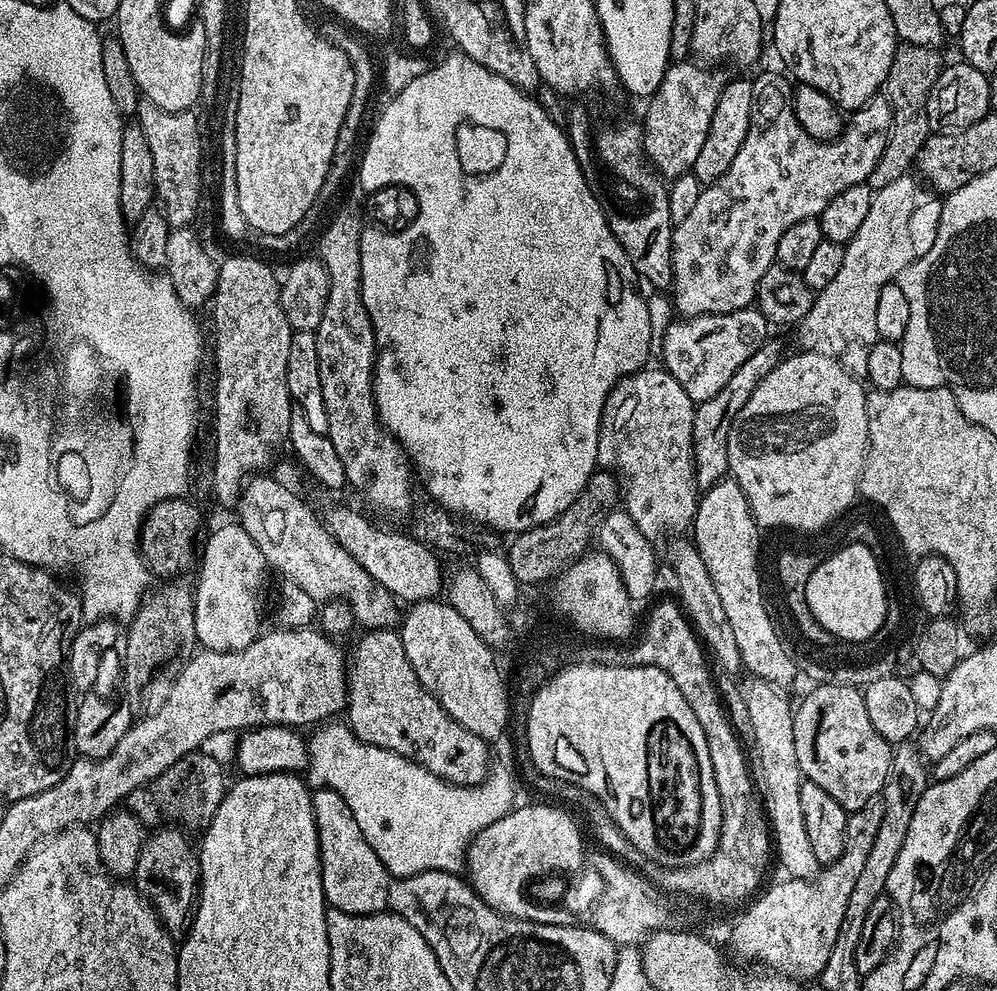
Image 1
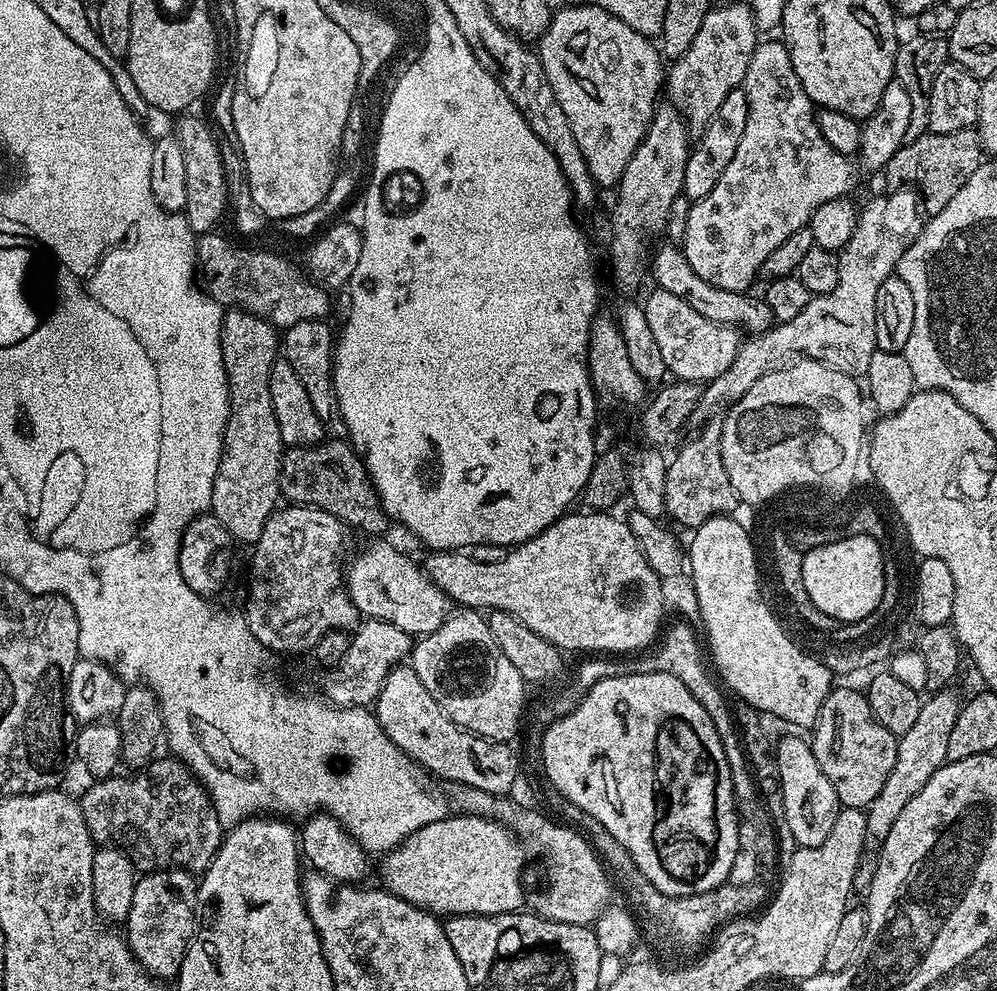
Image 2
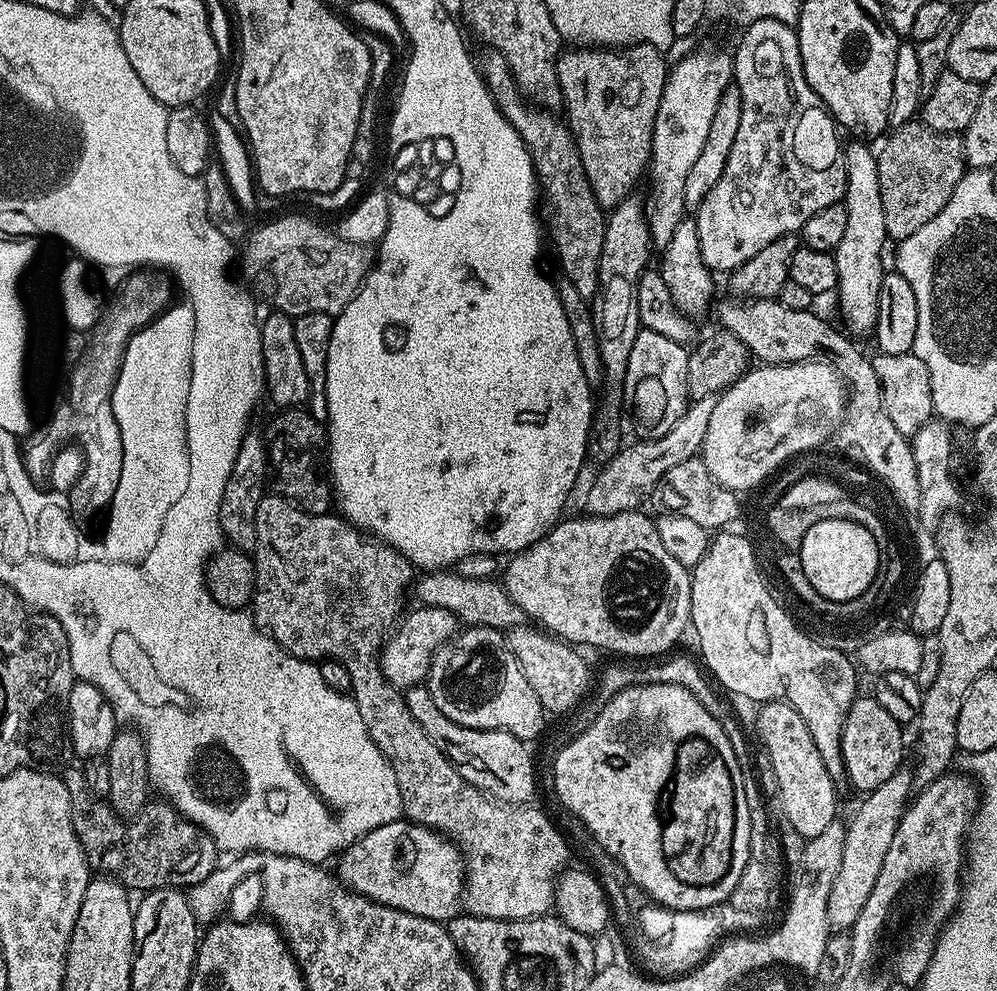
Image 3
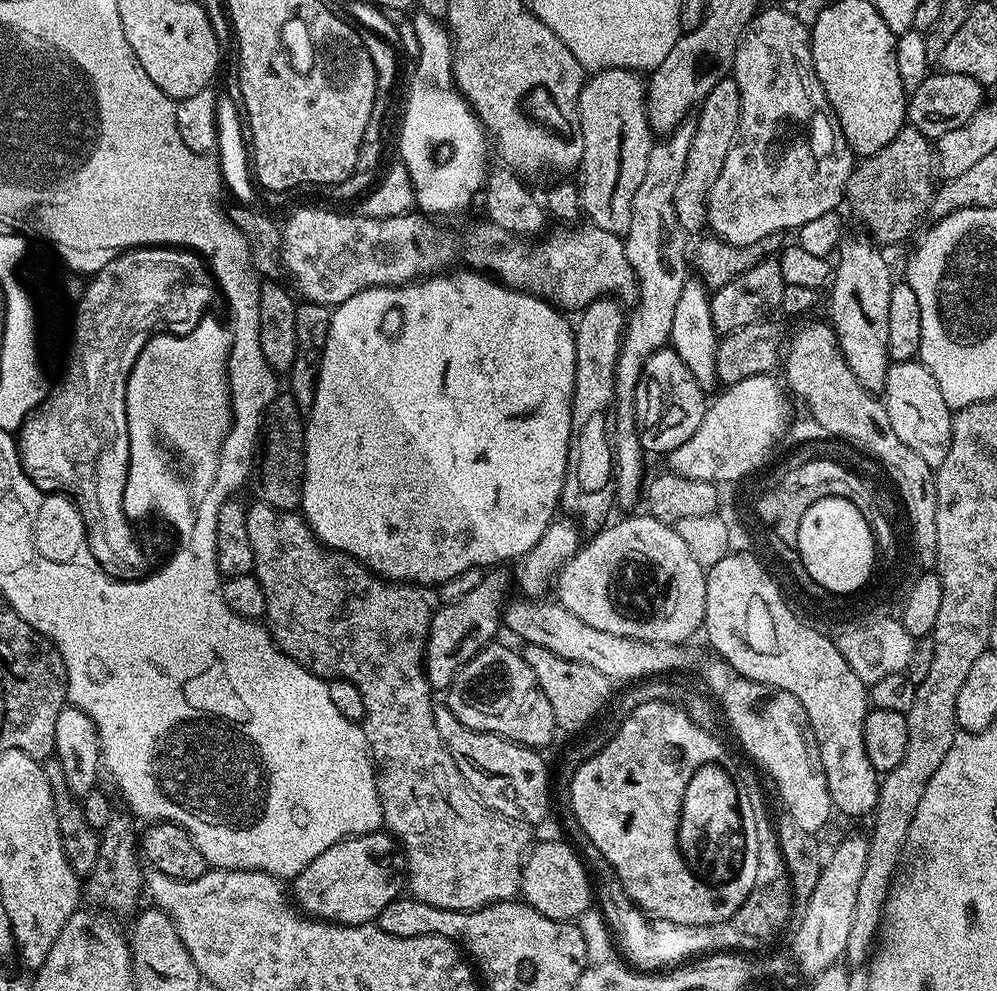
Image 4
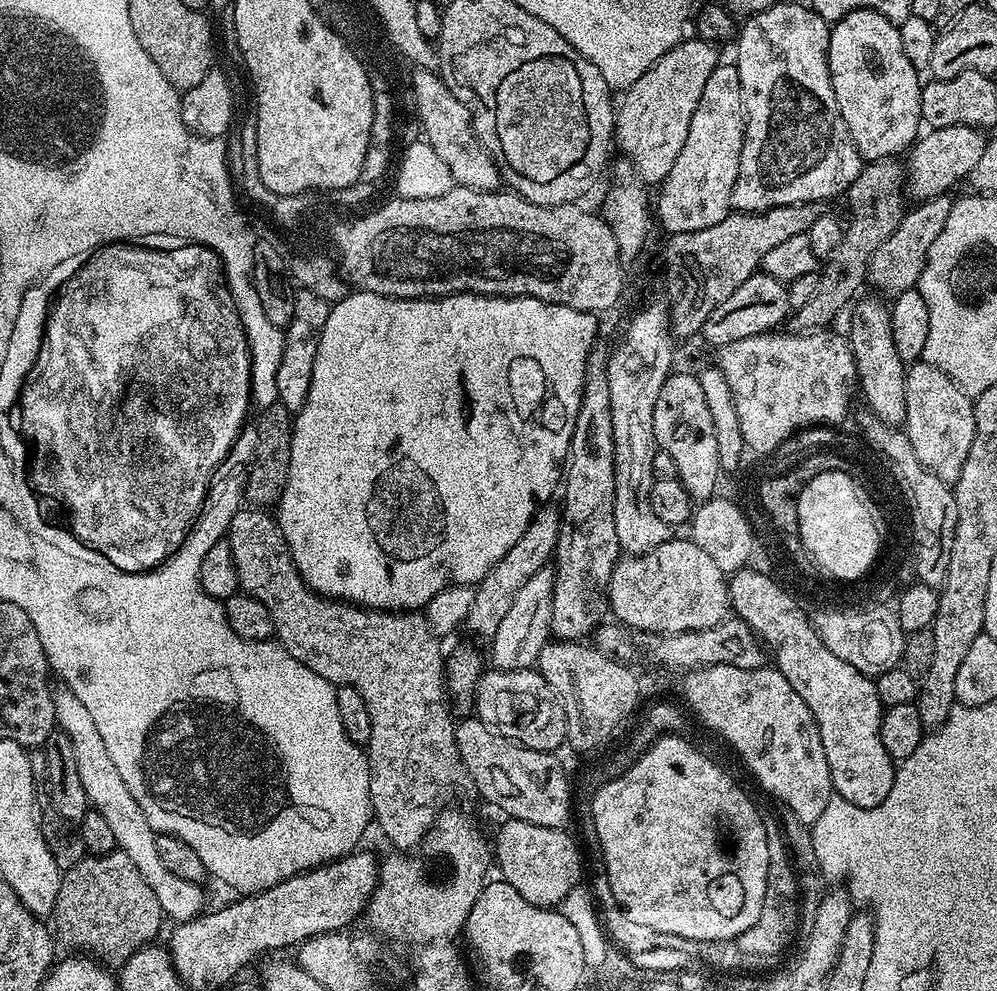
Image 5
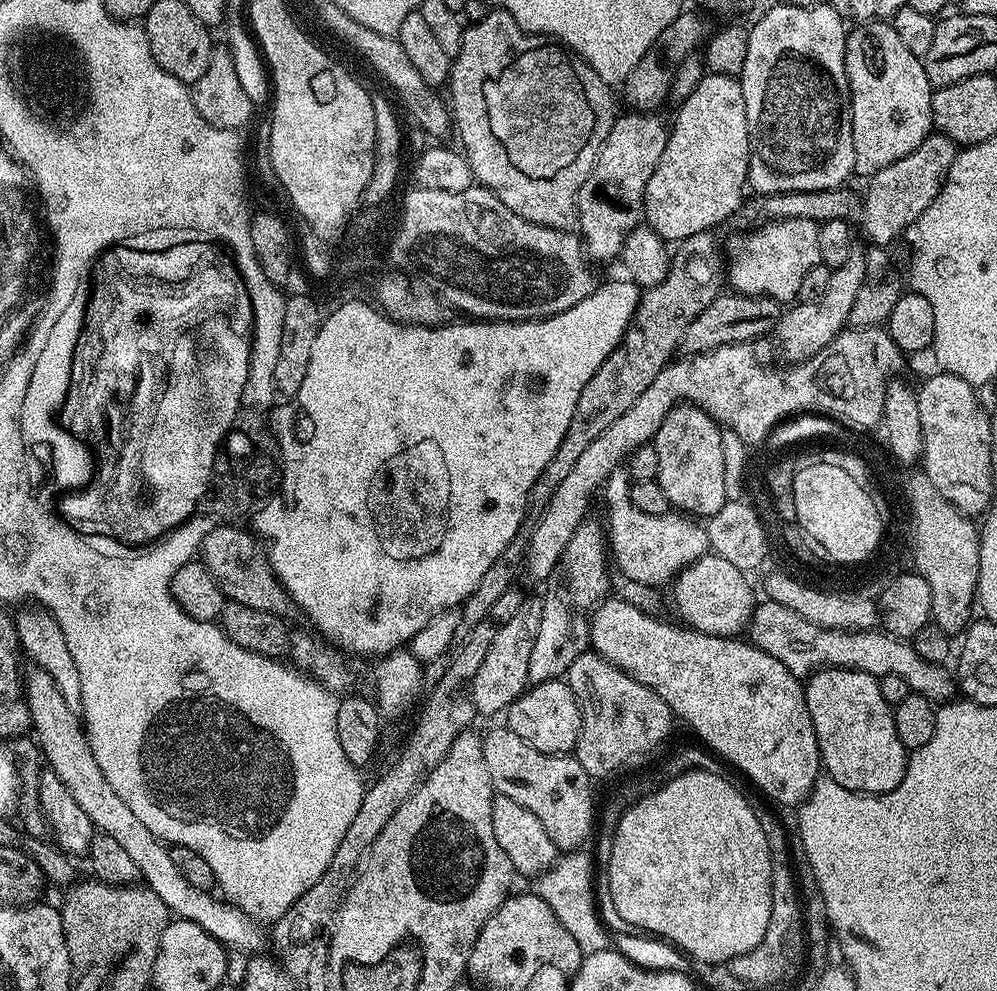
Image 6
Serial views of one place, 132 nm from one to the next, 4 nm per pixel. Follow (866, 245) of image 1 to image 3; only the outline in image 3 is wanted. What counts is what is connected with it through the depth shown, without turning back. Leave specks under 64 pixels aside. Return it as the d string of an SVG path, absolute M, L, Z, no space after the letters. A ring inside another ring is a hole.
M717 397L693 400L678 418L674 430L666 430L662 438L653 440L637 439L636 444L625 443L620 451L603 465L604 468L596 476L596 481L588 488L588 497L584 504L593 516L613 516L616 512L637 511L655 493L660 485L662 474L678 466L678 462L686 462L697 455L704 447L706 426L710 426L710 414L714 414Z

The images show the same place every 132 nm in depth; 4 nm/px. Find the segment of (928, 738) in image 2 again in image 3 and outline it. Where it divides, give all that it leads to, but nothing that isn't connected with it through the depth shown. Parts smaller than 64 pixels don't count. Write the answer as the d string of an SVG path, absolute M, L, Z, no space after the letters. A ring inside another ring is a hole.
M902 766L897 772L890 774L890 778L886 778L886 782L878 786L878 790L867 793L861 799L864 801L857 806L852 821L847 821L842 866L838 866L834 886L830 886L828 923L833 929L851 930L854 922L858 922L858 914L862 914L862 906L866 906L866 898L870 898L870 890L874 890L874 882L878 882L878 870L882 870L882 858L886 858L886 850L890 850L894 830L898 830L898 822L902 818L904 809L908 807L913 792L913 769Z

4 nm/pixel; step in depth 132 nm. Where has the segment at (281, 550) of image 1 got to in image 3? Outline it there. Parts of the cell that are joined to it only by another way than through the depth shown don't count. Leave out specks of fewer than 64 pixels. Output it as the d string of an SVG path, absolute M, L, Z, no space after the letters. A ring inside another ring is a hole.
M432 570L421 576L424 577L421 580L419 577L414 584L414 596L416 592L419 603L430 608L450 610L461 625L507 630L525 623L522 609L508 597L508 591L495 579L462 578L455 570Z

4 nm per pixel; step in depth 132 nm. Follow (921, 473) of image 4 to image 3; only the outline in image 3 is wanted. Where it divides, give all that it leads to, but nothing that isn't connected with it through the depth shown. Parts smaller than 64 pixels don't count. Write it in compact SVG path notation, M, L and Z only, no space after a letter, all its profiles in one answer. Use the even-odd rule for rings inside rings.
M729 296L726 300L717 301L714 308L715 316L718 316L719 327L723 331L728 331L736 338L741 338L749 353L764 364L796 364L805 363L811 359L810 353L817 350L824 354L823 359L832 365L837 373L846 379L846 399L844 407L844 417L834 436L835 443L840 443L839 451L845 457L859 462L873 477L876 476L892 491L892 496L901 504L904 510L916 510L920 506L920 479L918 478L918 466L914 462L912 446L909 437L902 435L895 429L886 414L884 403L881 398L880 379L874 374L873 364L868 354L864 354L843 331L838 332L830 326L824 319L814 314L815 311L787 309L779 299L758 299L745 300Z

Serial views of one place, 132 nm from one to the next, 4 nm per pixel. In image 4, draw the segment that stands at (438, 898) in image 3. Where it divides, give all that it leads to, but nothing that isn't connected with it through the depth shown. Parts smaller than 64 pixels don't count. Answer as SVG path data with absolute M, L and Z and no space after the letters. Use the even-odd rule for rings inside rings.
M381 830L367 832L364 836L350 836L318 854L318 858L314 858L314 862L310 862L310 866L306 866L306 870L299 872L291 881L290 895L299 911L317 920L330 920L333 924L370 924L405 888L406 861L403 851L391 832Z

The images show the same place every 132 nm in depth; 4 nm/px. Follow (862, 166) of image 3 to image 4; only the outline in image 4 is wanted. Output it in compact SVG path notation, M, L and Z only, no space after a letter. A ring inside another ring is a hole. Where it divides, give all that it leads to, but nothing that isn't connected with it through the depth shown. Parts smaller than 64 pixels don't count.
M845 238L840 241L838 255L834 260L834 279L831 281L832 297L828 300L828 312L832 315L830 325L836 332L837 342L845 356L850 370L854 372L858 382L866 390L883 393L886 374L888 373L888 343L890 342L890 290L894 283L892 272L888 269L888 260L883 256L881 249L871 239L851 240Z

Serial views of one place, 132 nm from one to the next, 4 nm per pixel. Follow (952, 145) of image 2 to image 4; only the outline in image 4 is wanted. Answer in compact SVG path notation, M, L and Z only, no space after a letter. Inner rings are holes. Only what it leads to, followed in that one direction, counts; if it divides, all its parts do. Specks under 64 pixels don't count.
M906 126L902 131L898 134L894 134L894 138L890 141L886 146L882 146L882 150L878 150L872 156L865 156L863 159L859 161L860 165L857 166L856 169L853 170L852 173L847 173L846 176L846 200L849 200L852 203L852 212L857 216L858 219L861 220L862 223L868 227L867 235L869 237L874 238L875 243L880 246L885 246L884 244L892 243L892 244L900 244L904 239L907 238L908 235L911 234L912 231L915 230L916 227L919 226L923 220L926 220L928 216L928 207L932 204L932 194L934 191L934 183L932 184L932 172L934 176L934 144L933 141L929 140L928 137L921 134L917 128Z

